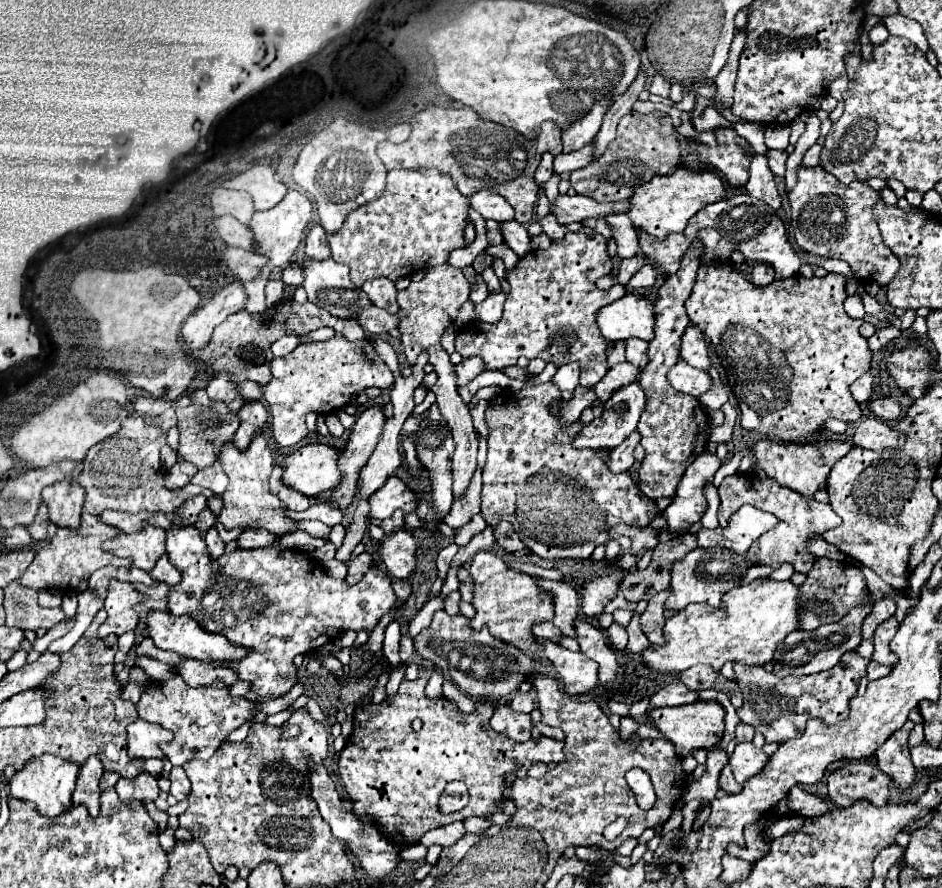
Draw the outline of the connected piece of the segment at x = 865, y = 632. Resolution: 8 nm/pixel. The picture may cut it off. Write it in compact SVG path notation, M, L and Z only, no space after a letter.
M877 600L877 602L873 604L871 614L869 614L869 616L865 618L865 622L863 622L861 638L863 638L863 640L869 640L869 638L873 636L873 632L875 632L875 628L877 628L883 620L891 618L893 612L895 612L895 602L891 602L891 600Z

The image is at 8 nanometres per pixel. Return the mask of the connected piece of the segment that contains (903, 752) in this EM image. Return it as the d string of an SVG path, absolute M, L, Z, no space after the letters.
M907 720L901 730L897 730L895 734L891 734L879 748L877 748L877 764L885 774L891 774L893 782L899 788L907 788L911 786L913 778L915 778L915 766L911 762L909 750L907 750L907 738L909 732L913 730L913 722Z

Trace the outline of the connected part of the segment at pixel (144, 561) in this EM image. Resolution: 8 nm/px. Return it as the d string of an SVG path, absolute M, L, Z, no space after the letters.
M145 524L139 534L123 534L119 538L107 540L103 550L121 558L131 558L135 568L151 572L155 562L165 554L165 538L167 530Z

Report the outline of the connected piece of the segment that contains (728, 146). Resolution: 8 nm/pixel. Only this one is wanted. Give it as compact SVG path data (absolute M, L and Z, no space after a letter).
M719 128L715 134L719 146L709 148L699 144L697 154L701 154L703 162L709 162L721 170L731 186L743 186L747 182L747 156L739 150L739 146L747 146L747 142L739 138L733 128Z

